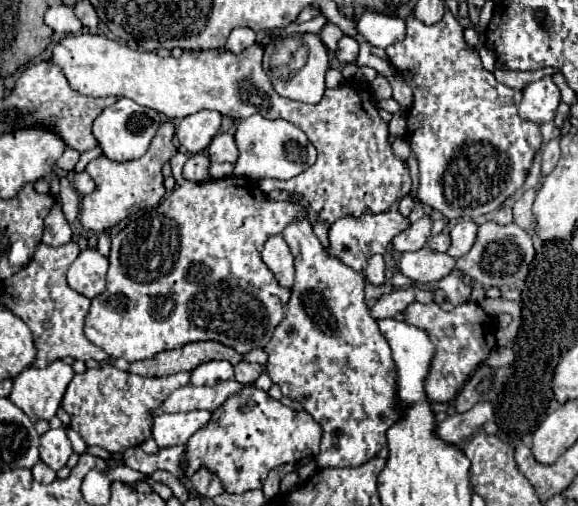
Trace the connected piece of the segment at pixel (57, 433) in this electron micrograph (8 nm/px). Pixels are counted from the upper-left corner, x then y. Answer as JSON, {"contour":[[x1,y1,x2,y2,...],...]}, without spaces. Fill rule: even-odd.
{"contour":[[49,428,43,436,41,436,41,460,53,468,53,470,59,470,67,464,69,456,73,454,73,448,71,448,71,442,65,434,65,428]]}

